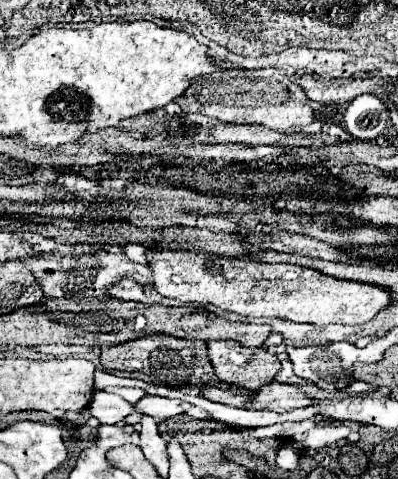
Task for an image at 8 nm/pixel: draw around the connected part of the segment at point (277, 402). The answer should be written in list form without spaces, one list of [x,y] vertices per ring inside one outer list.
[[[271,382],[253,396],[249,402],[249,408],[253,410],[273,410],[273,412],[291,412],[297,408],[307,408],[313,406],[315,400],[307,398],[299,386],[289,386],[289,384],[279,384]]]

